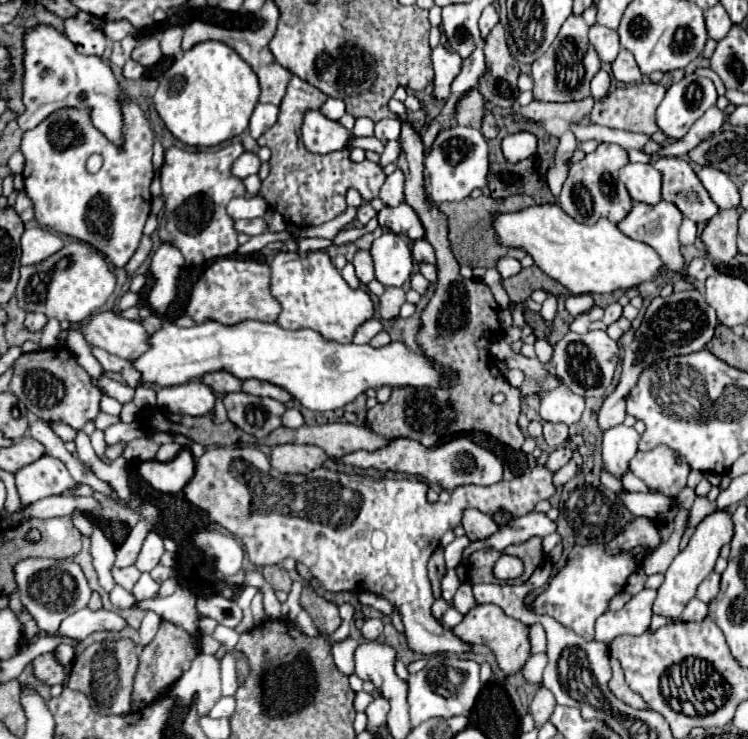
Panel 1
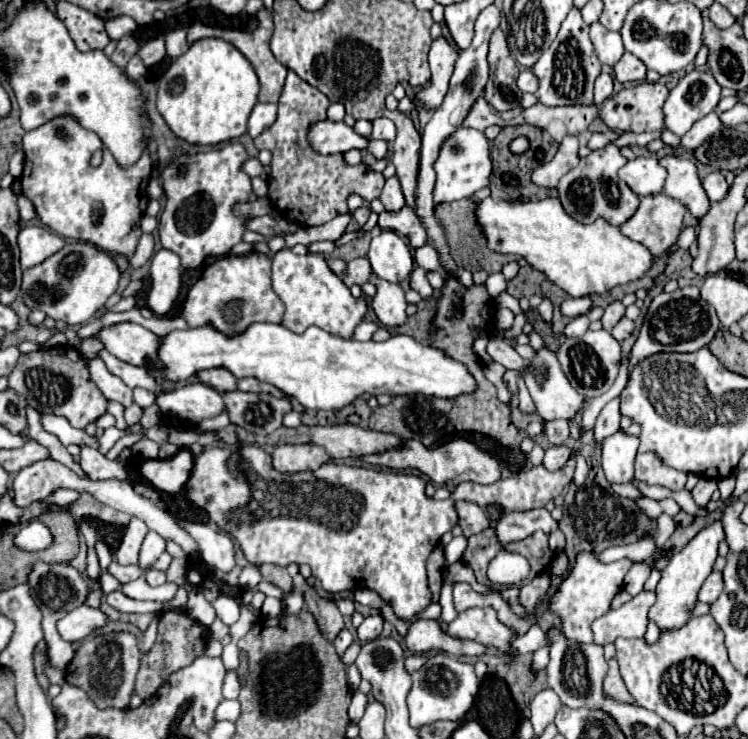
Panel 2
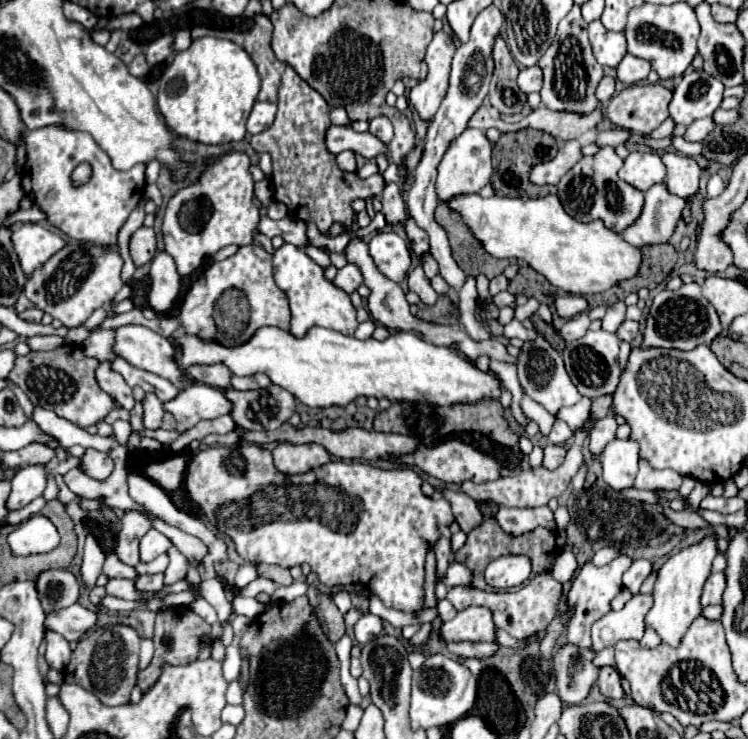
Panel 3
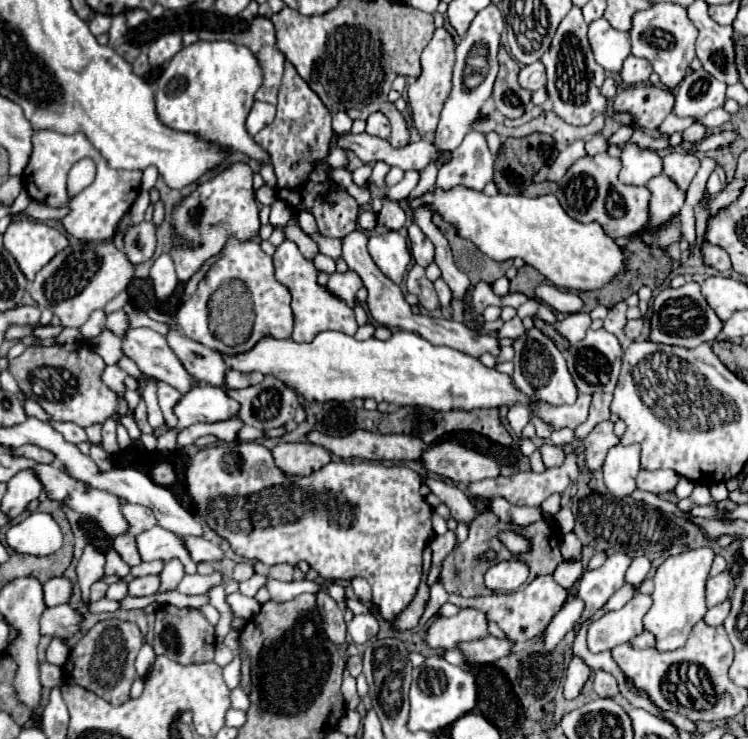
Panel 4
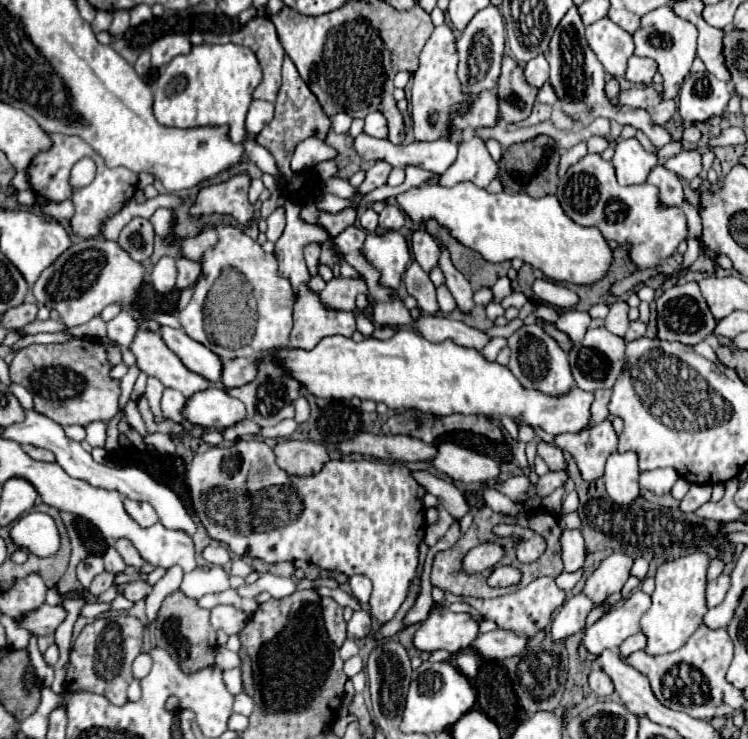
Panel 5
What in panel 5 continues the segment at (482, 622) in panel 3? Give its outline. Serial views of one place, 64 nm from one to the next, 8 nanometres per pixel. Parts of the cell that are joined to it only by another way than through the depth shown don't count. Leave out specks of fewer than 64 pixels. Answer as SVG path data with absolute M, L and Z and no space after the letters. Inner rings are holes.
M434 608L414 636L418 650L458 652L478 636L478 622L470 614L454 614L448 608Z

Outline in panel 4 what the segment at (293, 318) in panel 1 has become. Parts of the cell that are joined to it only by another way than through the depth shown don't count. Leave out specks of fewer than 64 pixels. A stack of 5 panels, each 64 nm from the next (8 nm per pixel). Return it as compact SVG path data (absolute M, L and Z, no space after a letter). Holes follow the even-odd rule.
M284 240L276 252L274 252L274 268L276 268L276 280L286 286L292 294L292 312L294 312L294 332L292 340L296 342L308 342L316 332L320 330L344 330L346 334L354 336L358 330L354 310L336 294L332 294L326 286L318 284L318 270L312 260L304 258L302 252L296 248L296 244Z

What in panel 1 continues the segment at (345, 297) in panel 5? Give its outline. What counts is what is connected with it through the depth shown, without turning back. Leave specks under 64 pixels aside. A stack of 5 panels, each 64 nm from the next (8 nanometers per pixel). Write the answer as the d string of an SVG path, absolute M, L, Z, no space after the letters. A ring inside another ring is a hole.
M358 250L354 256L354 266L356 266L356 276L360 278L360 282L368 284L374 280L374 264L372 264L370 250Z

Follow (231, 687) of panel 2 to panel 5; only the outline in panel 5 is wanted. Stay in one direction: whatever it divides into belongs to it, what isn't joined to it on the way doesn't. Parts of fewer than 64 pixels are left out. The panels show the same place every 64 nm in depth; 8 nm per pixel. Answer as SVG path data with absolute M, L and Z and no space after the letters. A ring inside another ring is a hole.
M240 692L236 698L234 698L234 712L238 714L244 714L244 716L250 716L252 714L252 698L244 692Z

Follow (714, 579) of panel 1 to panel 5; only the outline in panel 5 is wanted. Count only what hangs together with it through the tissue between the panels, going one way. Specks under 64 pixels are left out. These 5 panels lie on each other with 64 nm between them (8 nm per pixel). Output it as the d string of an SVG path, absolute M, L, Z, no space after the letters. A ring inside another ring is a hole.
M720 574L716 580L708 582L708 586L706 586L706 600L708 600L708 608L718 606L718 604L724 600L724 596L726 596L728 588L730 588L730 576L728 576L728 574Z

